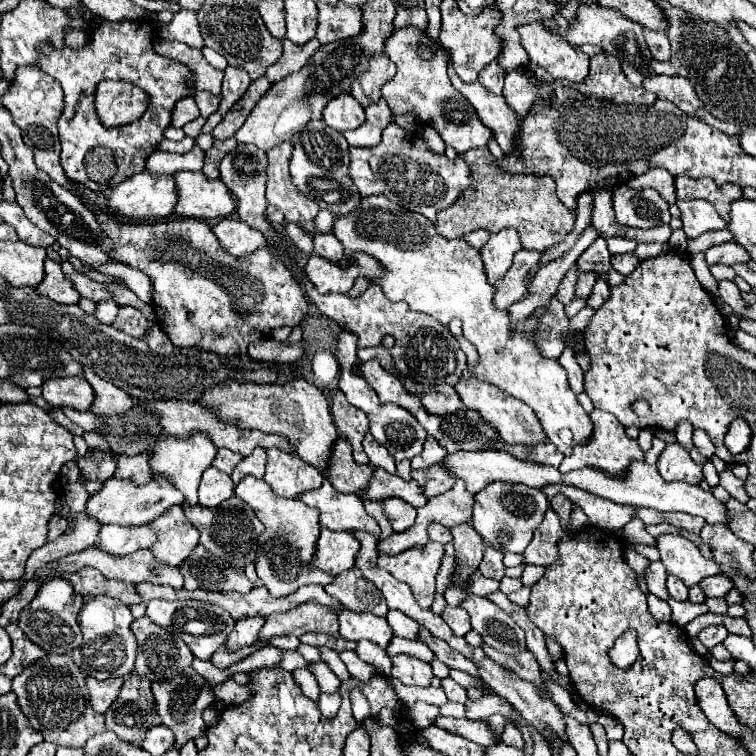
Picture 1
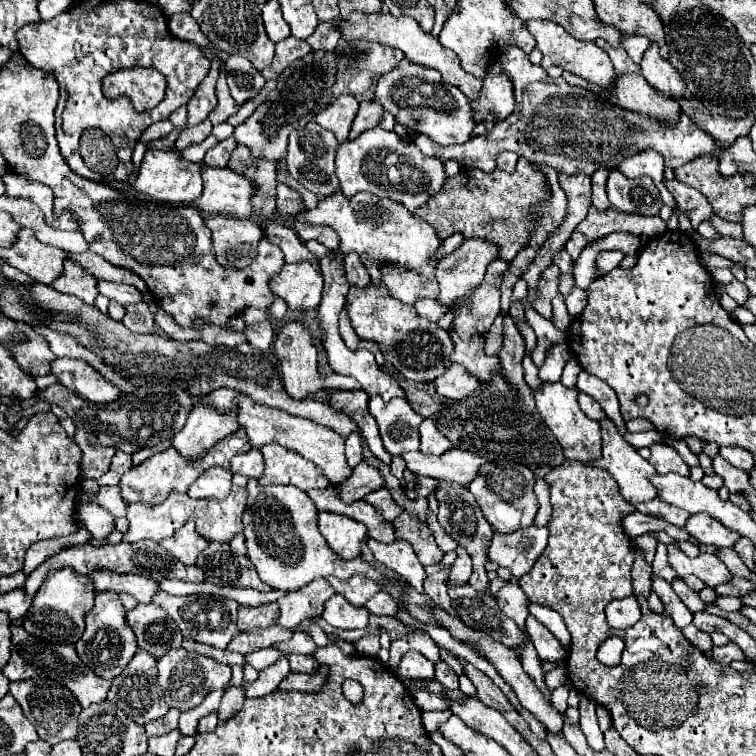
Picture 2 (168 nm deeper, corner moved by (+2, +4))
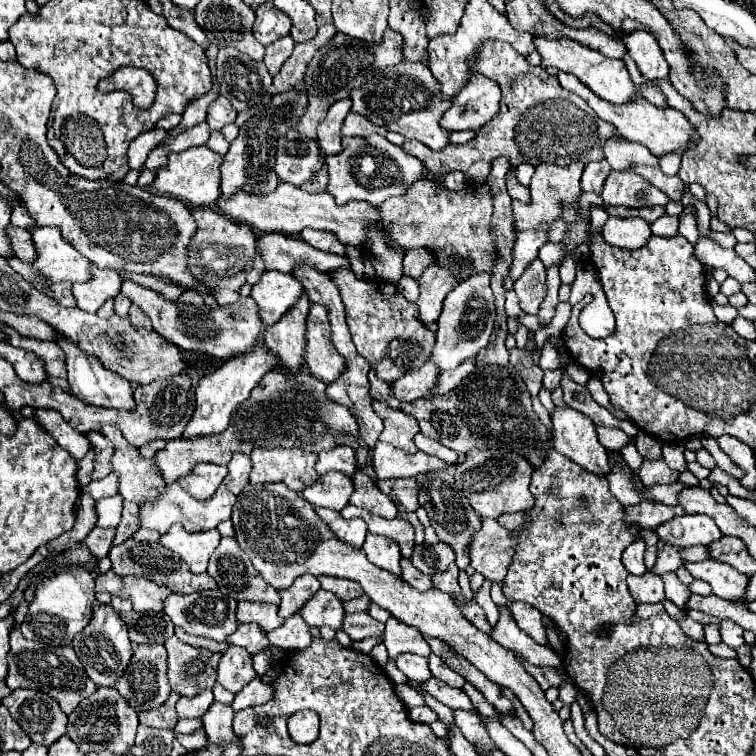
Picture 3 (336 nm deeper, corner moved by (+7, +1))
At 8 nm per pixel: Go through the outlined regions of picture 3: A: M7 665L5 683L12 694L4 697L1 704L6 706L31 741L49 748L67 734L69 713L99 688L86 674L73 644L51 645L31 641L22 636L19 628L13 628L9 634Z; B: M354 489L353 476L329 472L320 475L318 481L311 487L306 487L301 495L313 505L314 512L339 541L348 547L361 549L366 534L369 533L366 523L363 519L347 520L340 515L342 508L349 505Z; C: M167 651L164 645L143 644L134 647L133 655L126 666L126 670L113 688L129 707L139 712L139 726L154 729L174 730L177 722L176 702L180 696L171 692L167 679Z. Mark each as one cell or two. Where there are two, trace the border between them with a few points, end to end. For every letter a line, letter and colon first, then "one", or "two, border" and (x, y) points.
A: two, border (12, 690), (18, 687), (44, 690), (67, 715)
B: two, border (314, 508), (316, 506), (324, 506), (339, 512)
C: two, border (170, 691), (160, 706), (139, 713)

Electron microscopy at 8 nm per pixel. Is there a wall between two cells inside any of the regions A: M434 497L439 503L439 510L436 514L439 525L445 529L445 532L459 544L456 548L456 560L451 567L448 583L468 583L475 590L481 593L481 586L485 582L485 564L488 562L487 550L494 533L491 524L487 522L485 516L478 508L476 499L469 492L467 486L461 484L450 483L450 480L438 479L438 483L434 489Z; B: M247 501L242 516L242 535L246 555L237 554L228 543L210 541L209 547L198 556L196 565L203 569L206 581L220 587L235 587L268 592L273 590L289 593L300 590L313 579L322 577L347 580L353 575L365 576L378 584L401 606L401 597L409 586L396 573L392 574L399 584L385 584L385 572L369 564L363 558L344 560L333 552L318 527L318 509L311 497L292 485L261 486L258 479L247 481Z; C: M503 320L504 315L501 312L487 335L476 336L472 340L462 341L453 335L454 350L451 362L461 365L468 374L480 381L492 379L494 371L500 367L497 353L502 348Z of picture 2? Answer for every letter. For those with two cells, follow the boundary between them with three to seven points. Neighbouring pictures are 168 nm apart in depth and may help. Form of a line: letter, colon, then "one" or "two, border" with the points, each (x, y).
A: two, border (459, 547), (461, 546), (466, 551), (471, 560), (471, 573), (467, 580), (468, 582)
B: two, border (246, 554), (257, 574), (272, 588)
C: two, border (484, 335), (483, 350), (488, 354), (496, 355)

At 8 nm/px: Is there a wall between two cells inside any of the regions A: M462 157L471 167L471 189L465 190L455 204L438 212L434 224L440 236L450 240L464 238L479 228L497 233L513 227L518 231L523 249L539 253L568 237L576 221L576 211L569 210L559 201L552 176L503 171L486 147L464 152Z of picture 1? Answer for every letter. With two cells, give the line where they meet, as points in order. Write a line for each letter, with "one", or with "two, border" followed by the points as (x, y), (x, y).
A: one

